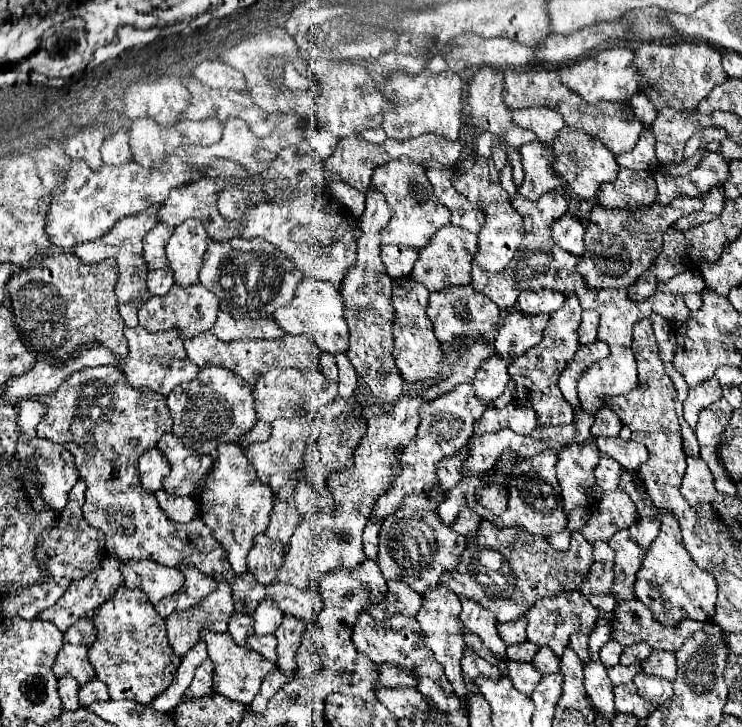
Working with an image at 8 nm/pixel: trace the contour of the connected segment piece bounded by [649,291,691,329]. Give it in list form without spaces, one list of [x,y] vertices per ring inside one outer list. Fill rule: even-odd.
[[[656,291],[649,301],[654,304],[656,314],[669,315],[669,317],[665,317],[669,323],[675,321],[675,329],[681,329],[681,325],[687,321],[687,317],[691,313],[681,295],[671,297],[671,295],[664,295],[663,292]]]

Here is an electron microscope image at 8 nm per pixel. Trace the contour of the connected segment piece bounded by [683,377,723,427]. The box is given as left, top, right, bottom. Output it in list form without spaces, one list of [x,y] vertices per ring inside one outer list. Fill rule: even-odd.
[[[715,377],[701,383],[699,387],[689,389],[689,395],[683,403],[683,415],[685,415],[685,421],[689,423],[689,427],[695,427],[699,413],[705,407],[709,407],[711,403],[715,403],[717,399],[721,399],[721,393],[723,393],[723,389],[721,389],[721,385],[717,383]]]

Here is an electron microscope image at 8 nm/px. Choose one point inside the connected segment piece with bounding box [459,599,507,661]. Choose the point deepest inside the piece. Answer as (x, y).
(483, 623)

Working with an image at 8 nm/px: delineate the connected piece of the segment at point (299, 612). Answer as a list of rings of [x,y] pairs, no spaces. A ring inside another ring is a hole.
[[[287,583],[269,585],[269,599],[273,599],[275,605],[283,613],[289,613],[293,617],[303,617],[303,619],[307,619],[311,613],[321,611],[321,607],[323,607],[321,595],[317,591],[313,591],[313,589],[301,591]]]

